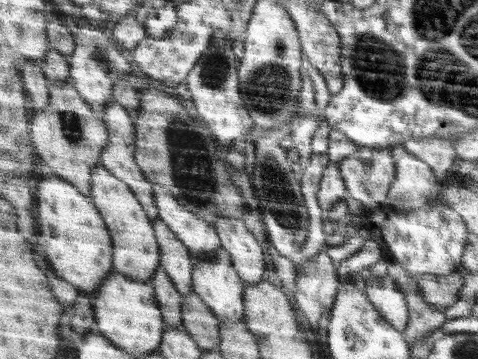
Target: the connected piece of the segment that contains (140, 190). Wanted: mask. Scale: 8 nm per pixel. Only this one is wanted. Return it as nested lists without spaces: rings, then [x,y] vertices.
[[[111,99],[106,104],[106,108],[102,114],[107,130],[109,130],[109,142],[101,154],[100,164],[118,179],[122,179],[123,182],[127,183],[127,186],[129,186],[138,197],[142,209],[146,211],[146,214],[152,222],[153,219],[158,217],[158,207],[154,202],[153,184],[142,173],[142,169],[138,166],[137,160],[134,158],[134,154],[137,152],[134,147],[134,140],[137,138],[134,120],[129,118],[129,114],[127,114],[125,108],[114,99]]]

